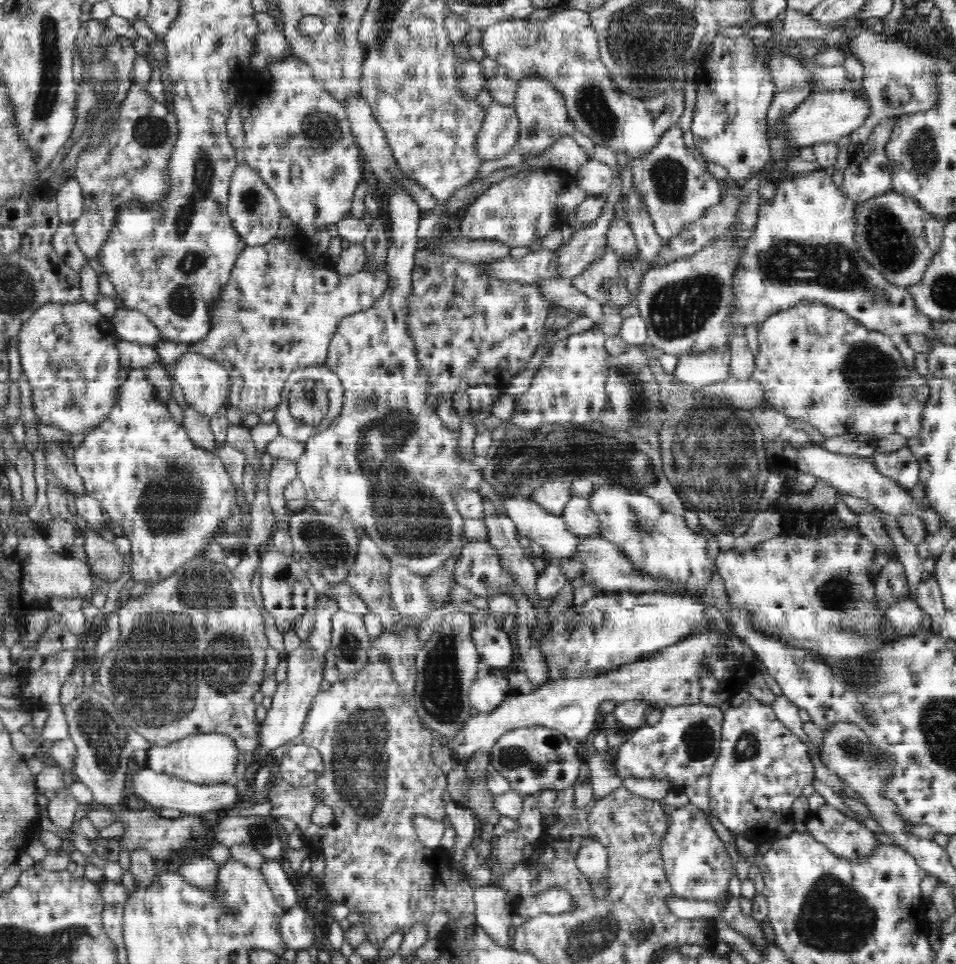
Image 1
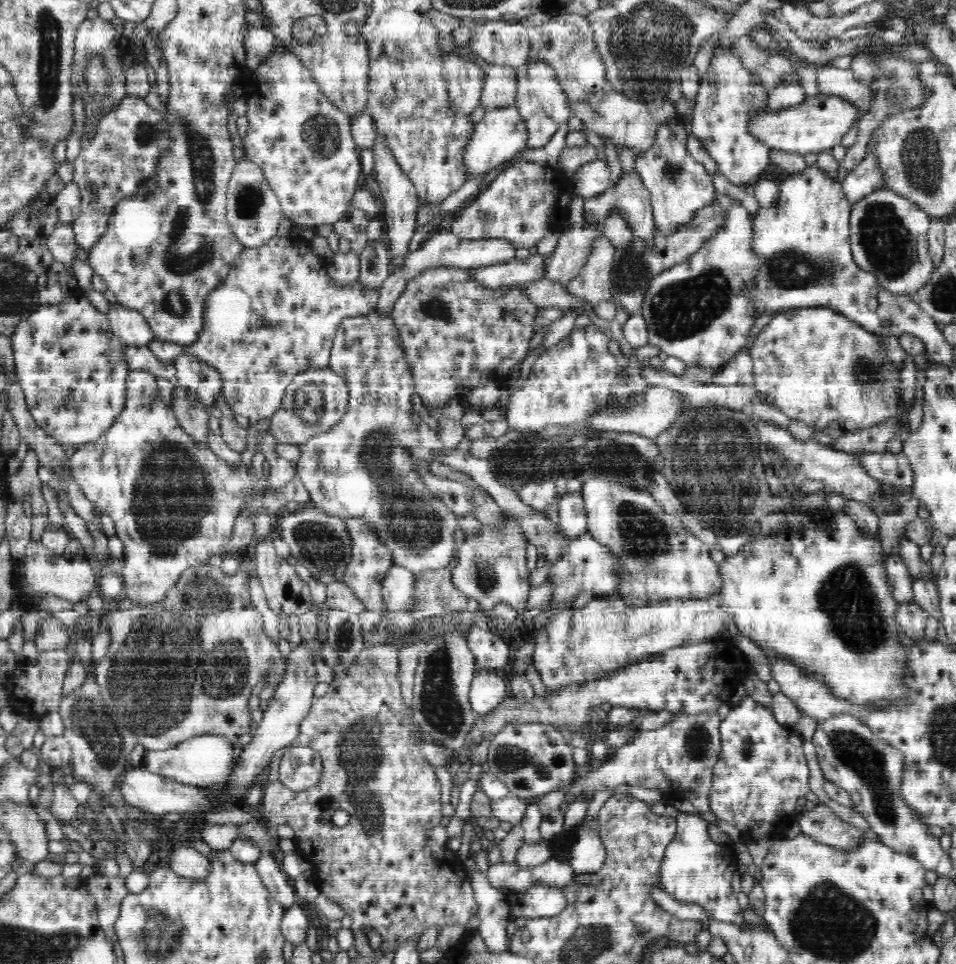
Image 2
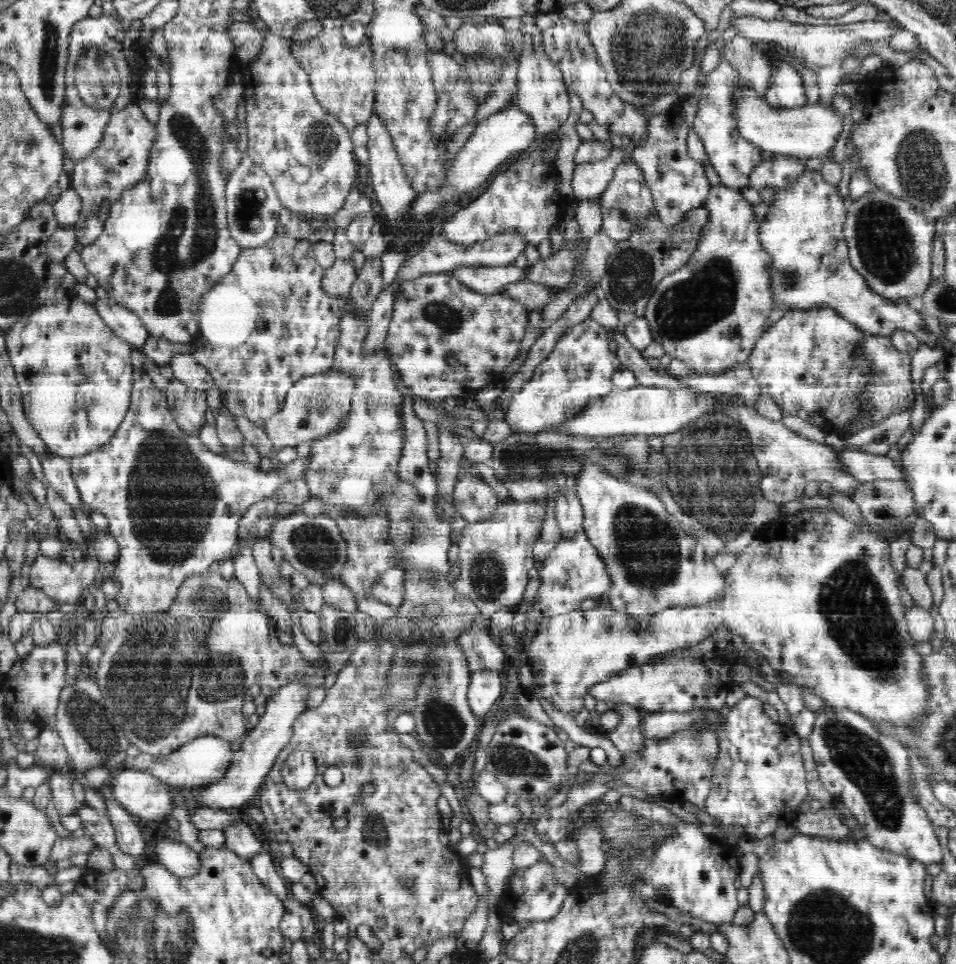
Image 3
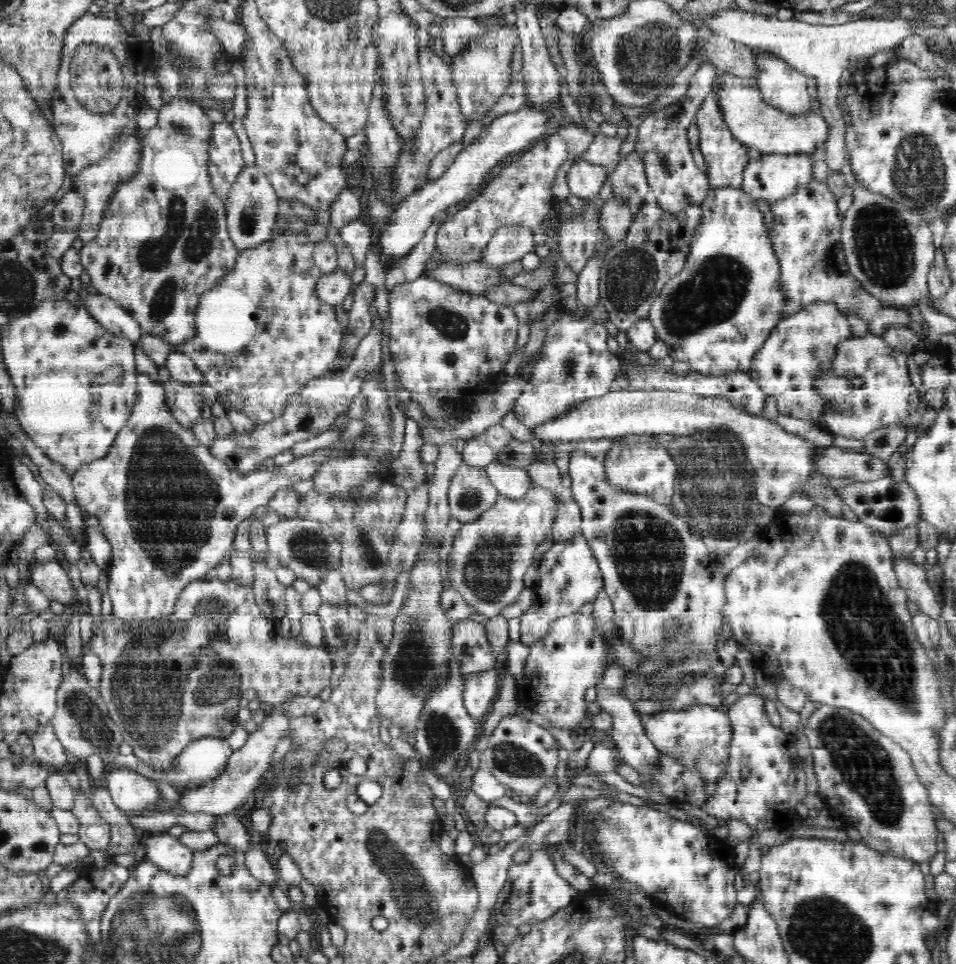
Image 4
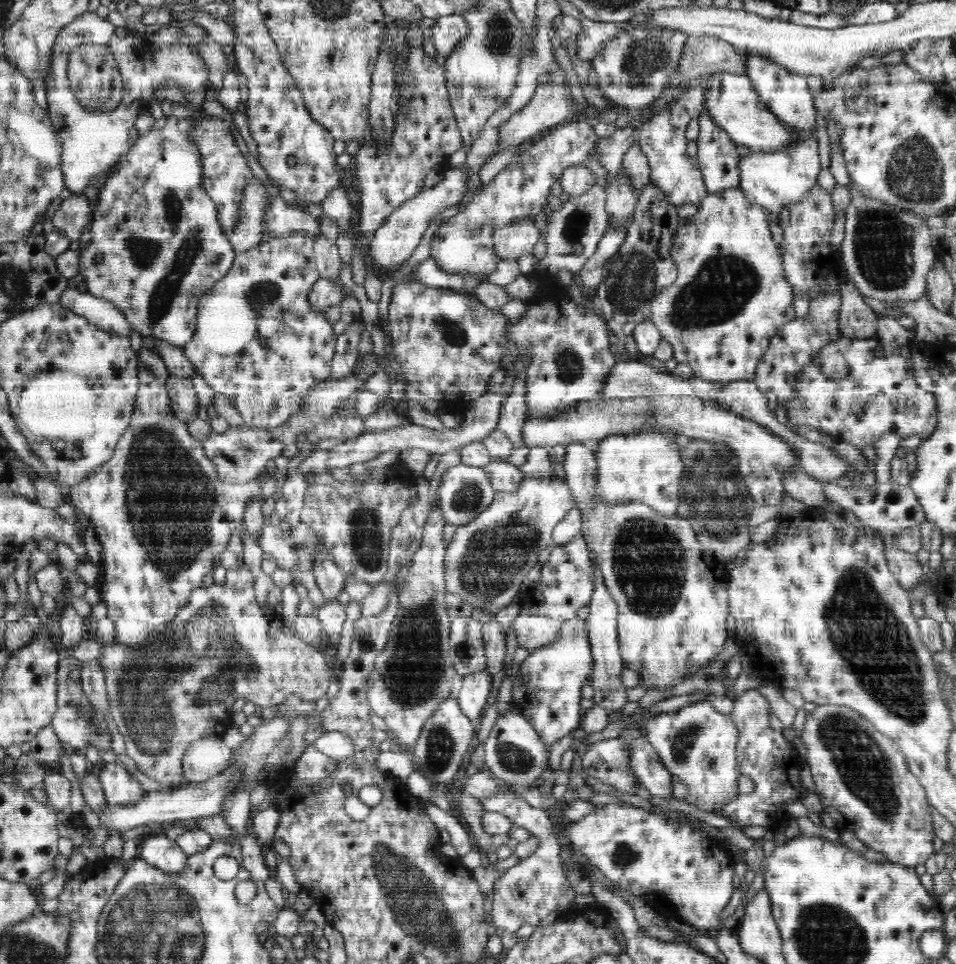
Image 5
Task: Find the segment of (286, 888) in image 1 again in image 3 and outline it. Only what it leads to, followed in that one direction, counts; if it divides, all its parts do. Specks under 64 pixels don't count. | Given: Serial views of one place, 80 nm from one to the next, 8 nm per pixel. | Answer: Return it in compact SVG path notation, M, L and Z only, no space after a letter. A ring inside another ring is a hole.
M264 849L249 860L254 875L283 902L290 895L290 884L282 872L276 870L272 853Z

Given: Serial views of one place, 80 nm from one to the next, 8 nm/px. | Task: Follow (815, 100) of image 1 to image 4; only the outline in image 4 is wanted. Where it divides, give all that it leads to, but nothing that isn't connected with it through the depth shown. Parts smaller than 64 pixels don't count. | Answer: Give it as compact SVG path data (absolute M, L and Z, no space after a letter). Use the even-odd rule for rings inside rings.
M723 73L719 78L718 108L722 118L736 140L761 154L810 154L824 151L829 133L828 125L820 110L810 110L806 114L784 114L784 111L770 106L761 95L752 79Z

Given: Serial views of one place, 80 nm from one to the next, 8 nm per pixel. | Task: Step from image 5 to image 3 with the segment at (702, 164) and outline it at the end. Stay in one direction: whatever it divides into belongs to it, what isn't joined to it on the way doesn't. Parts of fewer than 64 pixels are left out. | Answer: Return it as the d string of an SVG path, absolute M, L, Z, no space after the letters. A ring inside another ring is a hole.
M720 60L720 63L716 66L716 68L714 68L714 70L712 70L712 72L710 72L710 74L706 76L706 82L705 82L704 85L702 85L702 88L701 88L701 97L700 97L700 100L699 100L699 103L698 103L698 110L696 112L696 116L695 116L694 122L693 122L693 129L694 129L694 131L696 131L696 134L698 134L698 136L702 139L704 149L706 150L706 155L708 155L708 158L710 160L709 164L717 172L718 176L720 177L721 184L724 185L725 187L730 187L730 188L739 189L739 190L742 189L744 186L748 186L748 184L749 184L749 174L762 162L762 153L764 152L764 151L762 151L762 149L758 149L758 147L754 147L754 145L751 142L748 142L745 138L742 138L739 135L738 129L736 128L736 125L735 125L735 120L733 119L733 100L734 100L735 96L742 89L745 89L746 87L748 87L748 89L749 89L749 86L745 86L745 84L743 84L743 82L741 81L740 73L737 70L734 70L732 68L732 66L729 65L729 62L724 62L723 60Z

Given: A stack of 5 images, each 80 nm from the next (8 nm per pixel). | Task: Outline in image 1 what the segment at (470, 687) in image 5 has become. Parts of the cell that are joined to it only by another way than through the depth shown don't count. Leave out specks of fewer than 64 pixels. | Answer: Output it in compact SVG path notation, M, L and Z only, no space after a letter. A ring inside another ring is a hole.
M488 673L474 679L469 692L469 701L474 712L489 713L513 693L506 677Z

